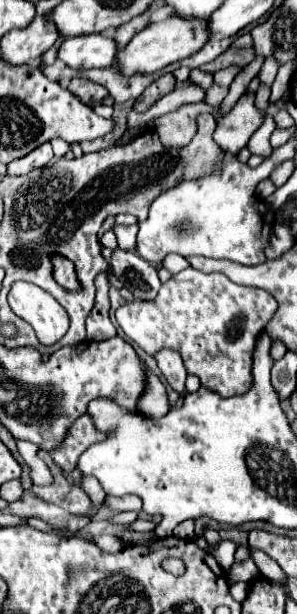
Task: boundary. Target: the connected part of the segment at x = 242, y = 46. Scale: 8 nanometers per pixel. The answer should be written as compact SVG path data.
M245 33L245 35L237 37L223 55L219 55L211 63L203 65L203 69L209 71L209 73L215 73L215 71L219 71L223 67L229 67L233 63L235 65L247 65L247 63L253 61L253 57L255 57L255 49L253 49L253 43L251 43L251 35Z

